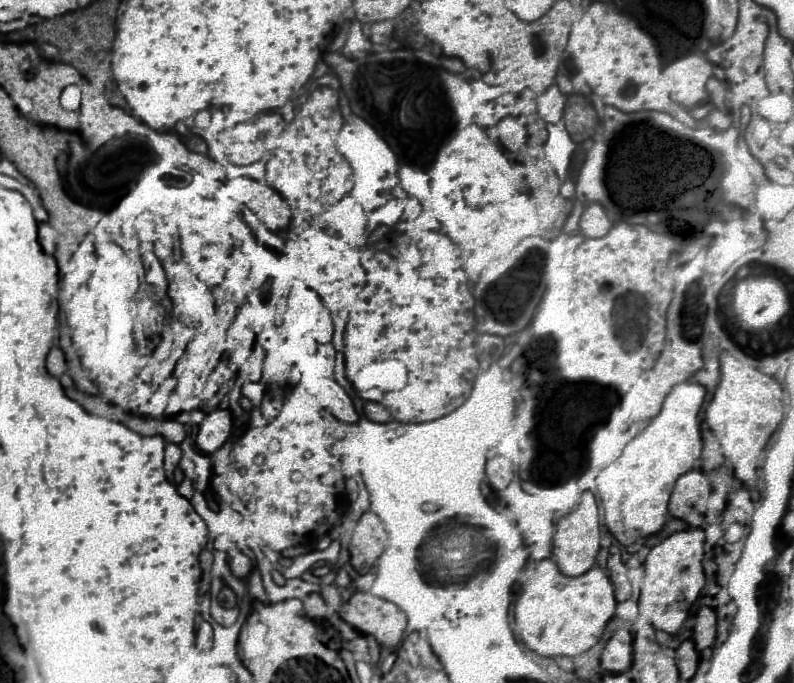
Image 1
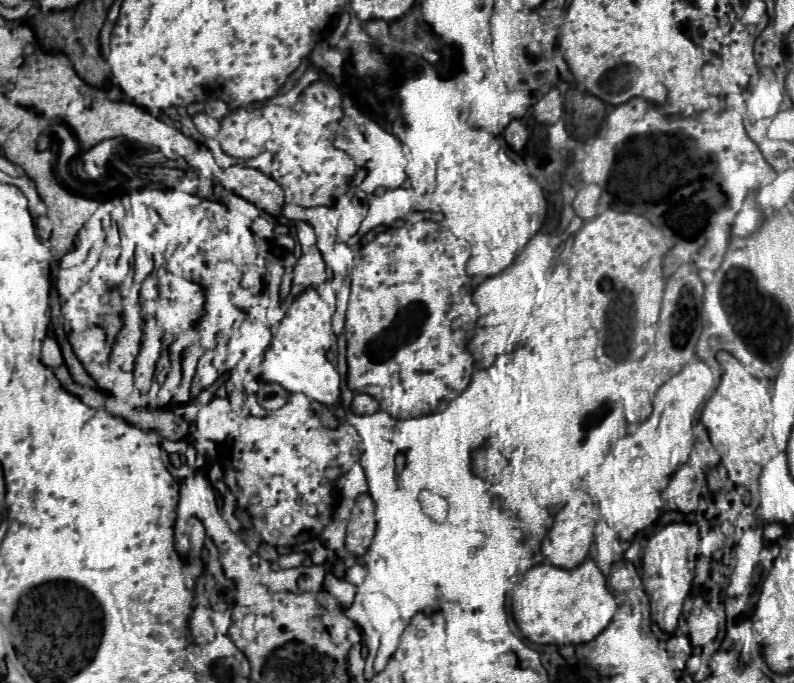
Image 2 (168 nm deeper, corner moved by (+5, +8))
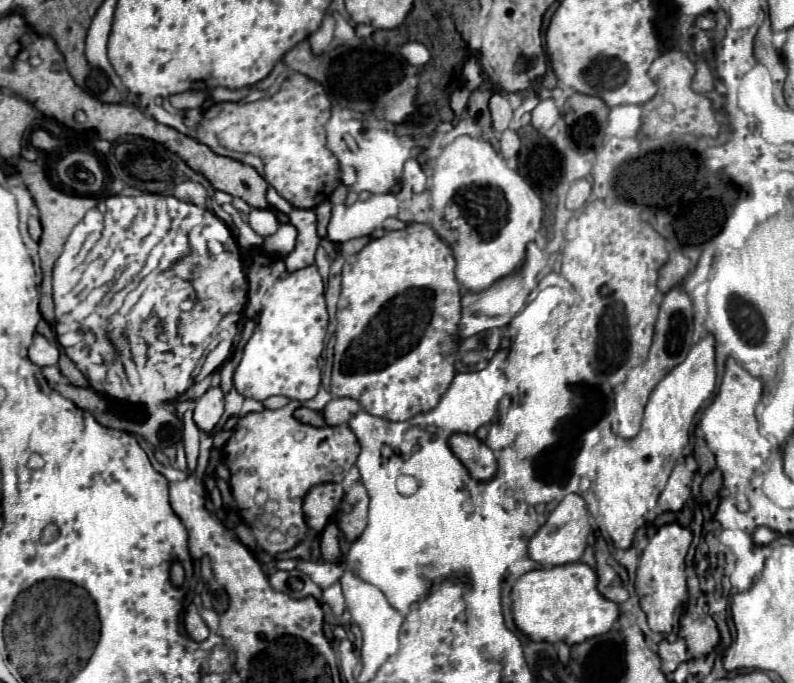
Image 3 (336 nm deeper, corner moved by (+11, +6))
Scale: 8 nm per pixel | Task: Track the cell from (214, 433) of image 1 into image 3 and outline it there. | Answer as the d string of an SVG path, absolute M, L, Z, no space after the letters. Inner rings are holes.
M209 388L197 402L193 410L193 420L199 430L213 432L223 416L223 392L221 388Z

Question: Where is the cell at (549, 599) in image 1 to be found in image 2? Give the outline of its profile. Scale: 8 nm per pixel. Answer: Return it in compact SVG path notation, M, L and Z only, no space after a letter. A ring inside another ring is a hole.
M587 558L573 570L553 564L537 564L525 572L515 596L511 596L511 612L523 636L535 644L583 644L593 640L611 622L617 600L607 588L607 580L595 560Z

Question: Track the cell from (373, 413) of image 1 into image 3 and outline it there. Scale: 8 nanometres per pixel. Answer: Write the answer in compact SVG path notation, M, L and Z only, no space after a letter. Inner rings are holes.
M333 398L325 410L323 410L323 416L325 416L325 422L329 426L337 426L337 424L345 424L349 422L349 418L353 414L357 414L361 410L359 402L355 402L353 398Z

